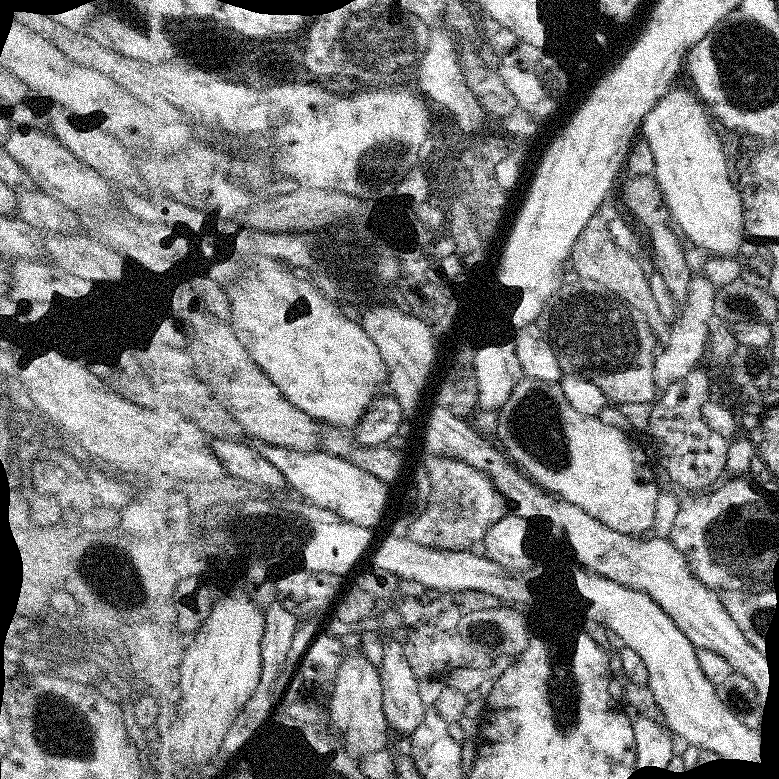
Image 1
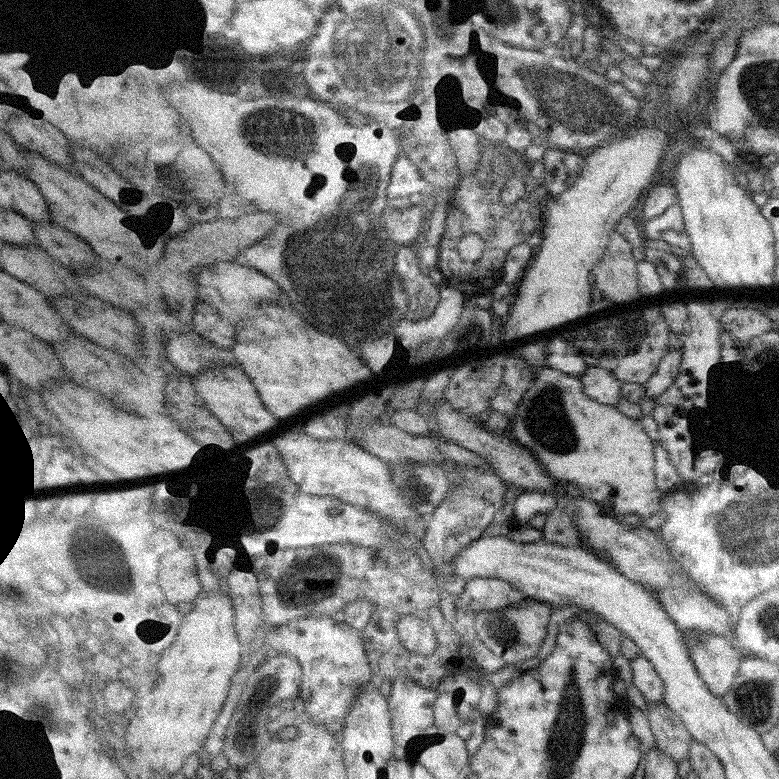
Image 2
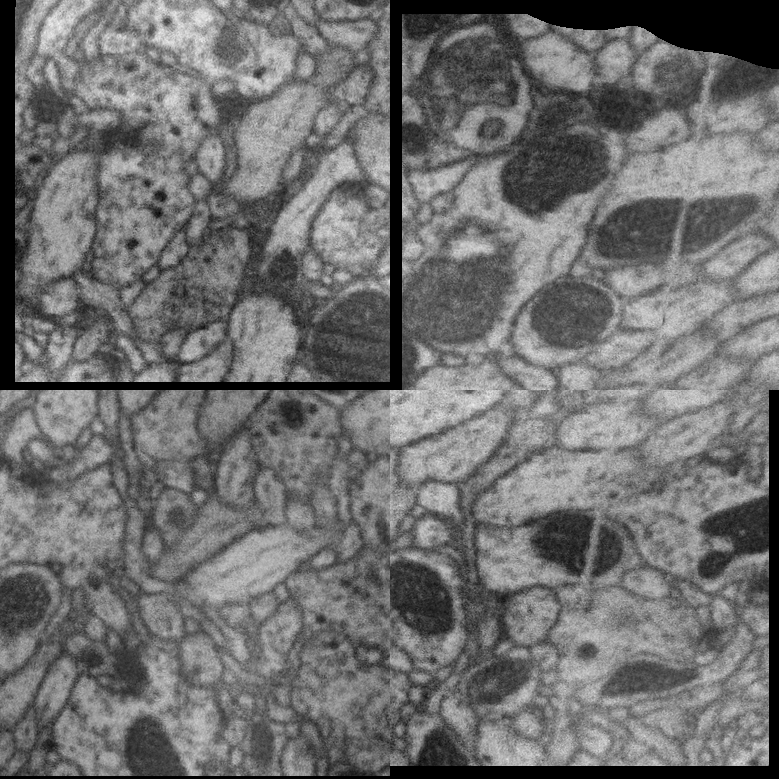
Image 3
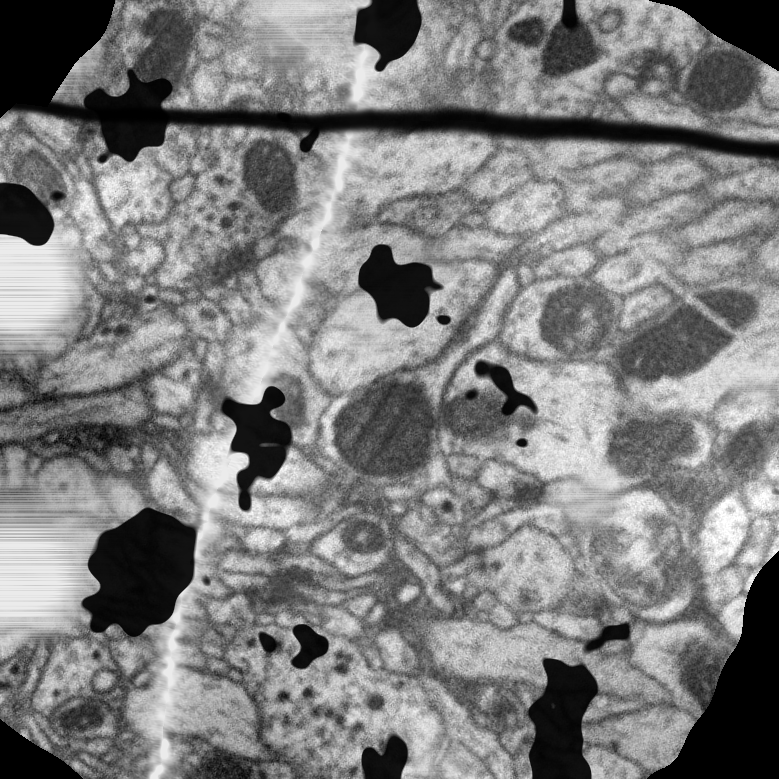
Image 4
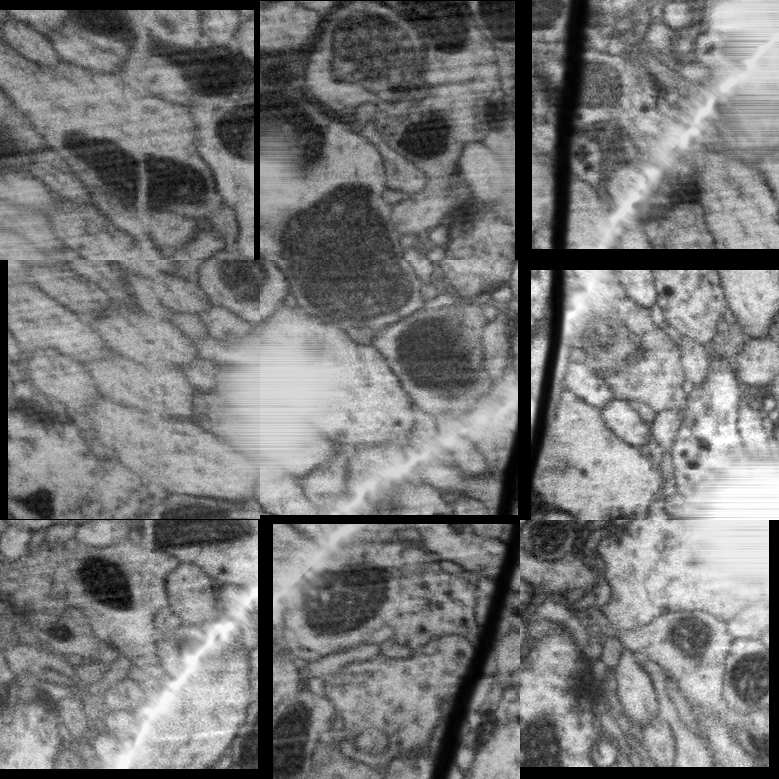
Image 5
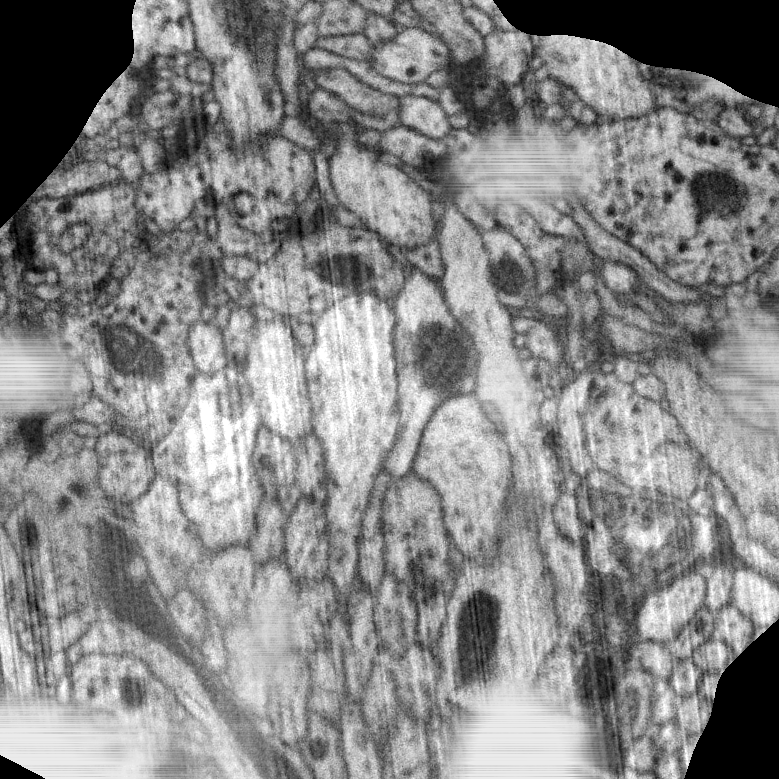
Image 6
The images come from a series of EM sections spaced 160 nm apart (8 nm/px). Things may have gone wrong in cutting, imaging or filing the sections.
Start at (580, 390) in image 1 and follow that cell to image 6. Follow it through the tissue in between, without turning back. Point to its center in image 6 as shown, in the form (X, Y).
(425, 114)

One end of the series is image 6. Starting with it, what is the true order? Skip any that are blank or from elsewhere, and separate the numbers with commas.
6, 4, 3, 5, 2, 1

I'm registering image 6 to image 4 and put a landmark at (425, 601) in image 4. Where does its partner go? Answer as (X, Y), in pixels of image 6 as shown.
(607, 326)

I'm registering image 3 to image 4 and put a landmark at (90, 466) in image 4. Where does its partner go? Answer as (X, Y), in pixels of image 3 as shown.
(113, 524)

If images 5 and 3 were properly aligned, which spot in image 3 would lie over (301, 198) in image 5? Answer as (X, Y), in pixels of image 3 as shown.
(522, 223)

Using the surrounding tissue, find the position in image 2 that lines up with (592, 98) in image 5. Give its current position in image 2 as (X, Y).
(619, 128)

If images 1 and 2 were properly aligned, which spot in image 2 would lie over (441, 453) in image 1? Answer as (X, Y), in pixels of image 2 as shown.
(457, 438)

